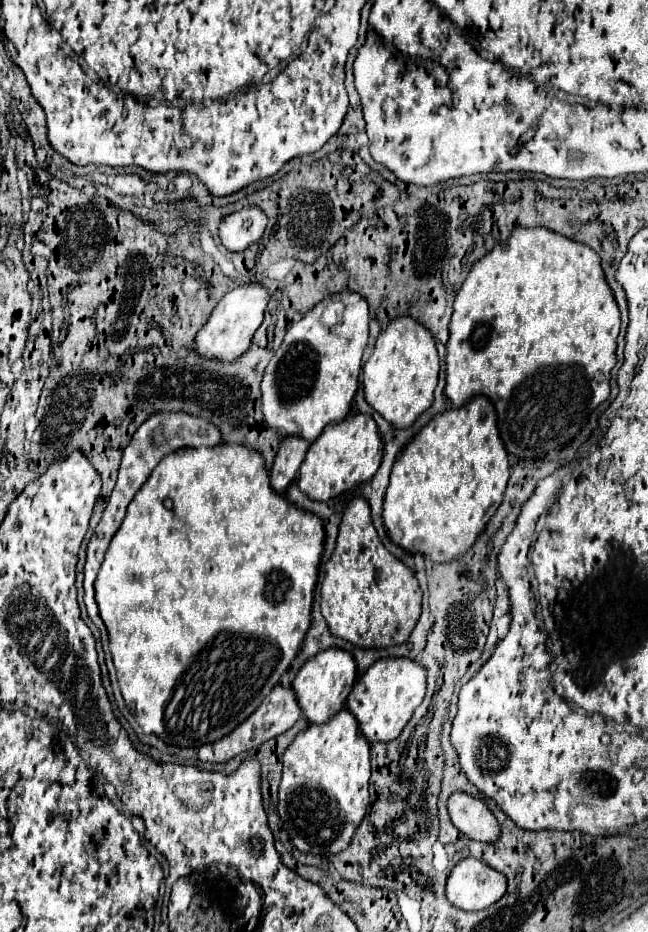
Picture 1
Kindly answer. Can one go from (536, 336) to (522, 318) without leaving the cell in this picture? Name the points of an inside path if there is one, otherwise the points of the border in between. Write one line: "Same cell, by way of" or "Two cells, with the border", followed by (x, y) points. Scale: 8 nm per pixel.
Same cell, by way of (532, 325)

